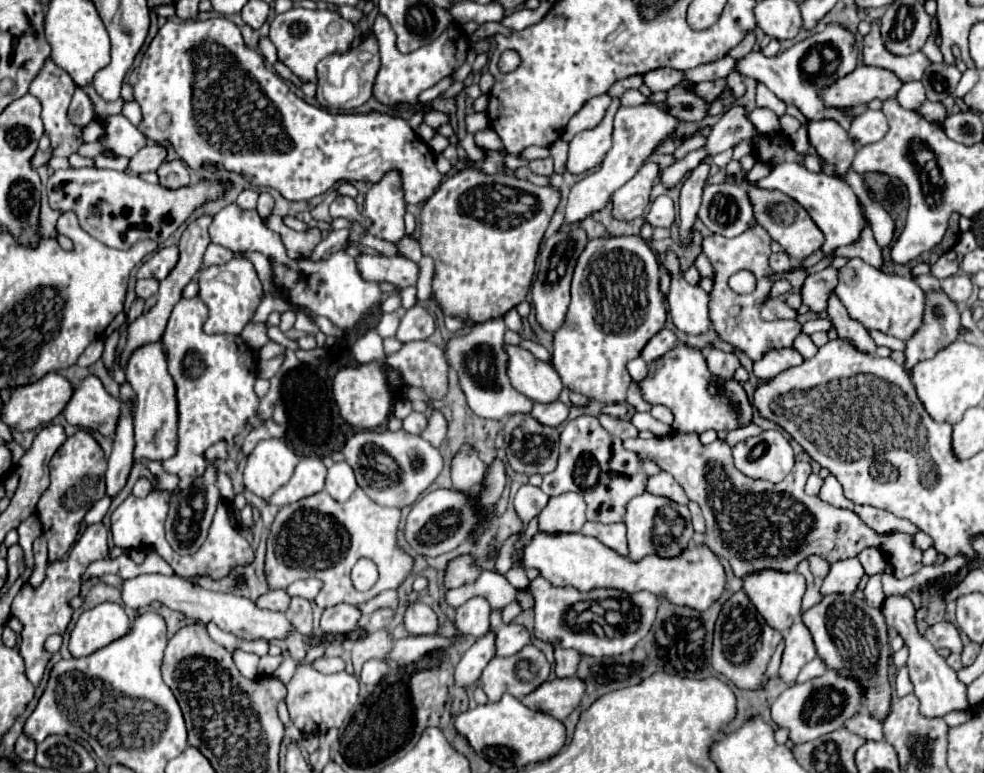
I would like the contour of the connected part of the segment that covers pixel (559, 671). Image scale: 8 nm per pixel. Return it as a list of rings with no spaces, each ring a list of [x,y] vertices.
[[[554,645],[554,657],[556,657],[556,677],[570,679],[576,675],[576,667],[580,661],[580,655],[574,653],[574,649],[562,649]]]

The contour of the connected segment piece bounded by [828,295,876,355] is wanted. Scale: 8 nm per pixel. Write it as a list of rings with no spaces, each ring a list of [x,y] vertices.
[[[830,295],[828,315],[830,315],[832,325],[836,327],[838,337],[840,337],[842,341],[848,341],[850,345],[854,345],[858,351],[862,351],[862,353],[866,353],[866,355],[874,355],[874,351],[876,351],[874,339],[870,337],[870,333],[868,333],[858,321],[854,321],[854,319],[848,317],[846,307],[838,301],[836,295]]]

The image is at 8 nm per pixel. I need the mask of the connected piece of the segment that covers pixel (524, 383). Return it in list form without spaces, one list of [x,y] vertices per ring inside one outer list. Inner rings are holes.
[[[504,345],[508,355],[508,377],[516,391],[538,401],[552,403],[562,391],[562,381],[554,367],[534,357],[520,345]]]

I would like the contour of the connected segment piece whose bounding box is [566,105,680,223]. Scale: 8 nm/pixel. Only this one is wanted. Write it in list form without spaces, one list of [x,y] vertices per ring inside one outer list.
[[[638,105],[638,107],[620,107],[614,117],[614,137],[612,137],[612,149],[606,153],[602,165],[592,175],[578,181],[568,197],[566,207],[566,221],[578,223],[584,217],[592,215],[594,211],[600,211],[608,199],[610,193],[620,189],[626,181],[634,177],[634,173],[642,167],[642,163],[652,155],[652,151],[658,147],[660,141],[664,141],[668,135],[672,135],[678,127],[678,119],[670,115],[668,111],[656,107],[656,105]]]

